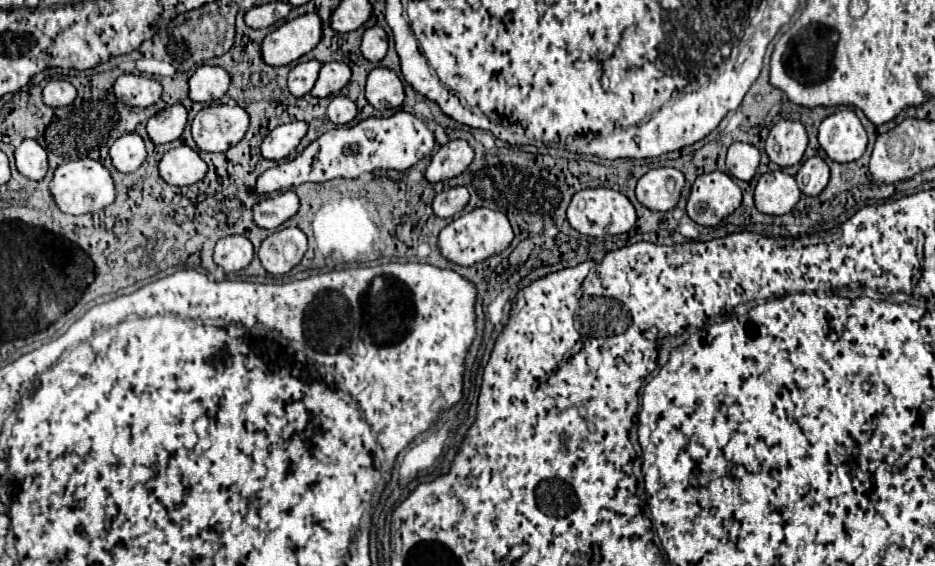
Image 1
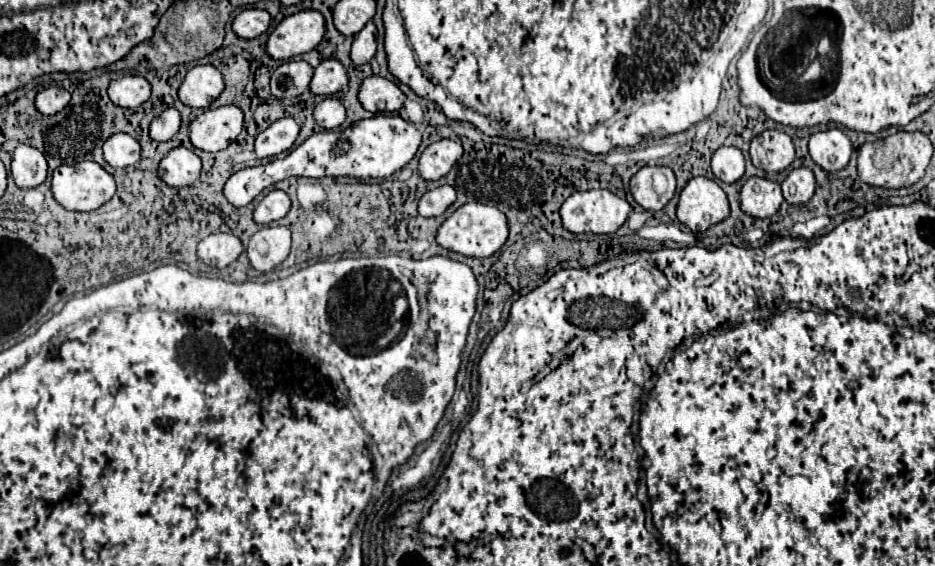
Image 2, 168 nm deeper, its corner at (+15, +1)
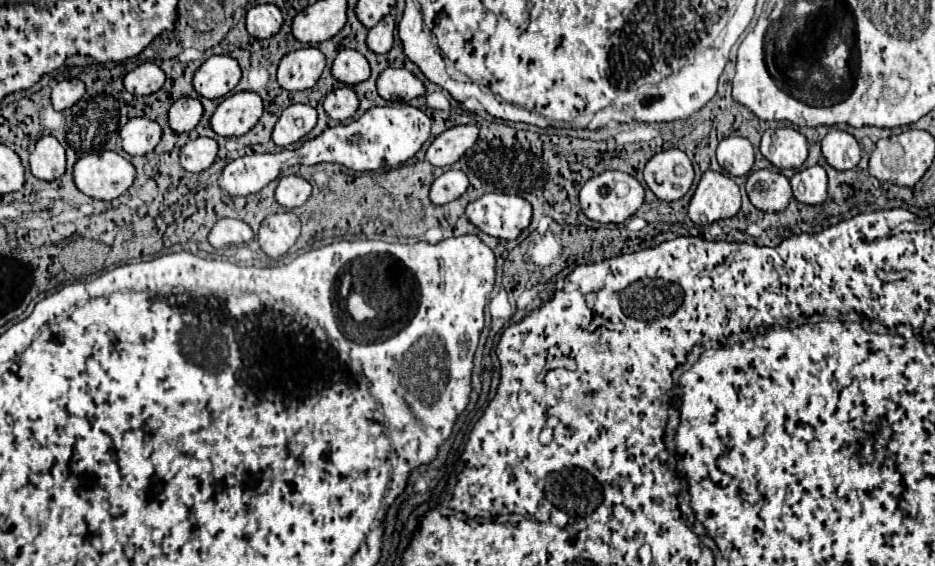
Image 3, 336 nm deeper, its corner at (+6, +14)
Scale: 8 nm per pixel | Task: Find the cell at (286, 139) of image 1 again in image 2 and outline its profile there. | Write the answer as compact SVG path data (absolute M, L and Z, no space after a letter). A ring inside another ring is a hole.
M294 118L276 120L256 136L256 156L272 158L286 152L298 138L298 132L300 126L294 122Z

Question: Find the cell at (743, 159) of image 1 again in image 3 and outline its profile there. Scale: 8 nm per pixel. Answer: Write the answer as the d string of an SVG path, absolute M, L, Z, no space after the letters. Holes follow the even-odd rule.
M727 137L717 147L717 161L733 177L747 175L753 167L753 145L745 137Z

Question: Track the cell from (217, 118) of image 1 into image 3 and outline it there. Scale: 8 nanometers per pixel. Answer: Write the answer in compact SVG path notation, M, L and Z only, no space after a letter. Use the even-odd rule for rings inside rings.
M233 93L225 97L211 117L211 127L217 135L239 137L255 127L263 115L263 101L257 93Z

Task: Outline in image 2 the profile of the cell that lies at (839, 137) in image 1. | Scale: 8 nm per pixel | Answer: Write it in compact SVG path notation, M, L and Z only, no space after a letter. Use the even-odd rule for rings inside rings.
M828 128L810 136L808 150L812 160L826 172L844 168L852 156L852 142L840 128Z

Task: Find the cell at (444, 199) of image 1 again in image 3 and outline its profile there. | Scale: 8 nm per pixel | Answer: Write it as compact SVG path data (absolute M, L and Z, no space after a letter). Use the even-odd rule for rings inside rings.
M449 169L447 173L443 173L433 181L429 197L435 205L445 205L459 199L467 191L467 187L469 187L469 179L465 177L465 173L457 169Z

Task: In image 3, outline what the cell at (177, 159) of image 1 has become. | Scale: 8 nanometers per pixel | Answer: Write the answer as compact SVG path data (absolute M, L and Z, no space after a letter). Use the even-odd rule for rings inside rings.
M197 137L197 139L191 139L181 149L179 161L187 171L199 173L199 171L205 171L205 169L209 169L213 165L213 161L217 157L217 151L219 151L219 145L217 145L215 139Z

